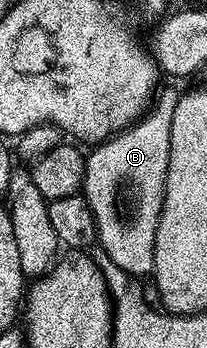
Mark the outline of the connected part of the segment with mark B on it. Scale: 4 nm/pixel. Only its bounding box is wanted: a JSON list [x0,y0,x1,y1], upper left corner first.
[82,90,178,276]

